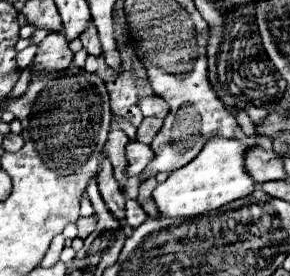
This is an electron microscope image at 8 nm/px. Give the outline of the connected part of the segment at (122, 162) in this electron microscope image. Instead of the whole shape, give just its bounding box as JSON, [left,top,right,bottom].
[104,129,128,185]

